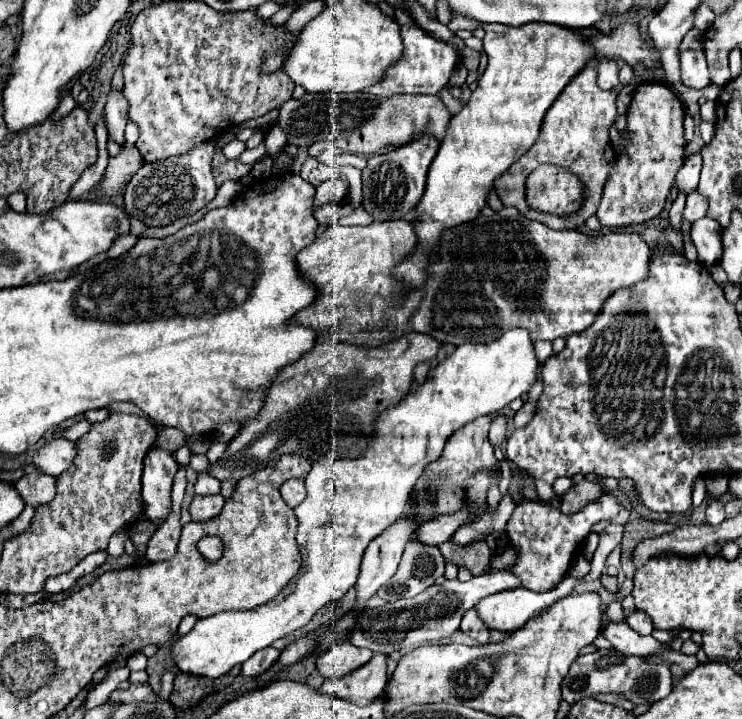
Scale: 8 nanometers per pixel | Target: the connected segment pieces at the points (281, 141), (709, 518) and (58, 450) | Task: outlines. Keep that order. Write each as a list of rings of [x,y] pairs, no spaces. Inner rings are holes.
[[[276,124],[268,134],[266,134],[266,138],[264,138],[264,142],[266,142],[266,146],[268,146],[268,154],[278,154],[284,146],[286,146],[286,132]]]
[[[714,500],[714,502],[706,508],[706,522],[712,524],[712,526],[716,526],[716,524],[720,524],[724,518],[726,518],[726,516],[724,516],[724,504],[722,504],[720,500]]]
[[[56,438],[50,444],[42,446],[32,456],[32,464],[38,468],[38,472],[44,472],[48,476],[58,476],[72,464],[74,456],[76,456],[76,444]]]

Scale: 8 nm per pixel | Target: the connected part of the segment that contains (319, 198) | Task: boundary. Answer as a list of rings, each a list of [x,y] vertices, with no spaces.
[[[336,178],[336,180],[326,180],[326,182],[322,182],[322,184],[316,188],[314,204],[316,204],[316,206],[324,206],[324,204],[328,204],[328,202],[340,204],[340,202],[344,200],[346,192],[348,192],[348,190],[346,190],[346,186],[342,184],[340,178]]]

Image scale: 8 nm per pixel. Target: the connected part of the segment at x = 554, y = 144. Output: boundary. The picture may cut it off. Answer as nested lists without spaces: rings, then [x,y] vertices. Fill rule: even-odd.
[[[588,64],[578,76],[574,76],[574,80],[566,86],[566,90],[556,98],[556,102],[550,106],[550,110],[546,112],[544,120],[542,120],[542,128],[540,128],[540,136],[534,142],[532,148],[528,148],[518,162],[514,162],[508,172],[504,172],[504,176],[500,176],[498,180],[494,180],[494,190],[498,194],[498,198],[502,200],[504,206],[514,206],[516,210],[520,210],[528,220],[536,220],[542,222],[554,230],[566,230],[566,228],[578,228],[582,226],[590,216],[596,214],[598,204],[600,204],[600,196],[604,190],[604,184],[608,180],[608,174],[616,162],[614,158],[614,150],[610,146],[610,138],[608,138],[608,130],[616,120],[616,98],[618,98],[617,90],[600,90],[596,84],[596,68],[594,64]],[[540,164],[556,164],[562,166],[570,172],[574,172],[582,184],[584,184],[584,192],[586,192],[586,200],[580,208],[580,212],[576,212],[576,216],[566,216],[566,218],[556,218],[550,214],[540,214],[534,212],[528,204],[526,204],[526,178],[528,174],[538,168]]]

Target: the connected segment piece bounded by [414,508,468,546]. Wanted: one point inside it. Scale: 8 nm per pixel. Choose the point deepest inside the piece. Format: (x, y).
(439, 529)

